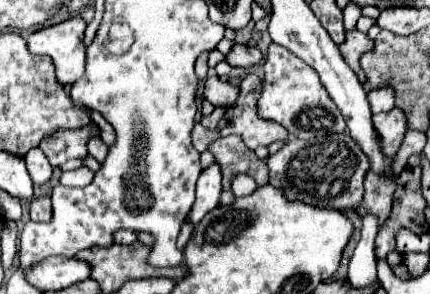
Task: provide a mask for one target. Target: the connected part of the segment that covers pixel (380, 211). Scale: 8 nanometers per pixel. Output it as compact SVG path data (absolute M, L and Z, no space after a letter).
M369 171L367 177L365 177L363 205L359 205L359 209L355 209L355 213L359 217L375 215L379 219L379 225L381 225L391 215L393 191L395 191L395 181L393 179L377 177L373 171Z

